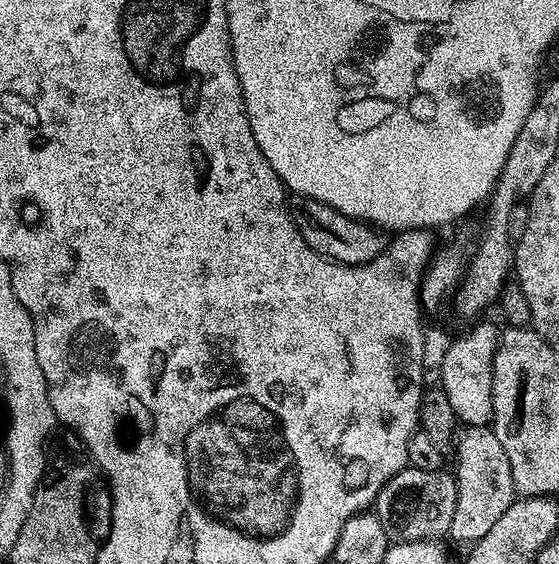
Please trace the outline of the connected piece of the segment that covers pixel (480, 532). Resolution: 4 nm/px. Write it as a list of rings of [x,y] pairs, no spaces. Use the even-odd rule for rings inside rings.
[[[491,427],[459,429],[454,440],[456,446],[456,505],[454,518],[450,518],[447,535],[461,540],[464,546],[471,546],[476,541],[486,538],[486,534],[510,510],[512,501],[518,493],[514,486],[514,478],[510,470],[510,458],[506,458],[506,450],[502,450],[502,442],[493,434]]]

